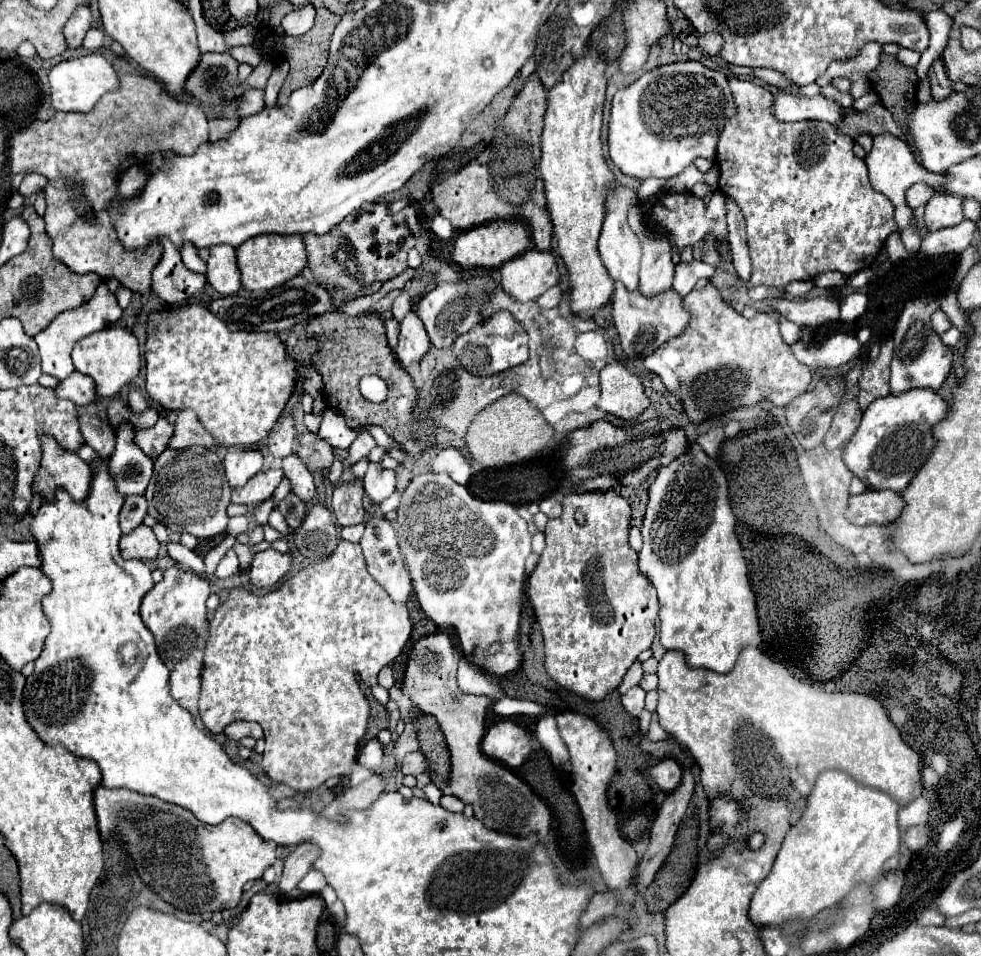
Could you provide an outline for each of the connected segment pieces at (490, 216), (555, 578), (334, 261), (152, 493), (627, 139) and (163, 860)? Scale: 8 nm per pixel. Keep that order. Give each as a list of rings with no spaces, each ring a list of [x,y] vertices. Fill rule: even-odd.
[[[531,75],[523,91],[513,99],[507,115],[499,123],[495,137],[487,149],[471,161],[467,167],[447,177],[443,183],[433,185],[433,201],[443,217],[447,217],[455,229],[471,229],[497,219],[523,219],[531,227],[533,245],[539,251],[551,247],[553,225],[545,205],[543,179],[539,173],[541,159],[541,131],[547,111],[547,91],[541,81]]]
[[[615,489],[593,493],[565,491],[561,503],[563,515],[547,523],[547,547],[541,553],[539,565],[529,575],[527,595],[545,639],[545,669],[549,677],[585,699],[601,701],[617,689],[639,653],[651,647],[659,603],[649,579],[639,573],[637,553],[627,545],[631,527],[629,503]],[[575,509],[585,513],[585,525],[575,521]]]
[[[365,203],[325,235],[305,235],[303,239],[313,275],[339,301],[373,281],[387,281],[403,273],[407,269],[407,253],[417,237],[419,219],[415,207],[403,207],[397,215],[389,215],[387,203]]]
[[[165,449],[163,455],[153,465],[153,477],[147,485],[145,497],[149,501],[149,515],[155,517],[159,523],[163,523],[173,533],[191,533],[203,539],[203,537],[215,537],[219,533],[225,533],[227,529],[229,517],[225,509],[231,503],[231,487],[225,479],[223,459],[215,449],[183,449],[183,451]],[[181,469],[187,469],[187,475],[183,475]]]
[[[697,61],[663,65],[641,75],[633,85],[619,89],[613,97],[609,119],[609,155],[613,163],[631,177],[675,177],[697,157],[715,159],[721,129],[735,113],[735,103],[727,85],[727,77]]]
[[[103,785],[95,789],[95,813],[97,813],[101,839],[105,841],[117,835],[127,855],[133,859],[141,881],[147,887],[151,887],[151,891],[155,891],[163,901],[171,903],[179,911],[203,915],[207,911],[235,909],[239,905],[243,885],[249,879],[261,879],[263,871],[275,863],[277,845],[263,841],[249,823],[237,817],[229,817],[221,825],[205,825],[191,811],[179,805],[137,791],[107,789]]]

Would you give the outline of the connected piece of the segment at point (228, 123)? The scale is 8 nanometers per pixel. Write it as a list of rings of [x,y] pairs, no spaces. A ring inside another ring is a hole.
[[[231,117],[231,119],[209,119],[209,141],[221,141],[227,139],[231,135],[231,131],[235,131],[239,127],[241,119],[239,117]]]

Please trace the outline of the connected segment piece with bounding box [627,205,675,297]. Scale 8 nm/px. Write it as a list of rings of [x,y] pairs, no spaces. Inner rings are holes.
[[[635,205],[629,209],[629,215],[627,215],[627,223],[629,227],[633,229],[633,233],[641,239],[641,245],[643,245],[643,259],[641,259],[641,271],[639,271],[639,291],[645,295],[645,297],[657,297],[659,293],[671,289],[671,283],[673,283],[673,261],[671,261],[671,245],[669,241],[661,235],[657,237],[655,233],[647,231],[647,227],[643,225],[643,213],[641,213],[641,207]]]

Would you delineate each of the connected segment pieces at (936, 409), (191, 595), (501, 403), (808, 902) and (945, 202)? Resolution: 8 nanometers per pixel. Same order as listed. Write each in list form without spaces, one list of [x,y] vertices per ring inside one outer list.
[[[913,389],[899,397],[881,397],[863,413],[861,425],[843,449],[843,461],[867,487],[877,491],[891,489],[899,493],[909,485],[913,475],[921,469],[921,463],[929,457],[935,445],[929,429],[945,419],[945,413],[947,403],[931,389]]]
[[[171,567],[163,573],[163,579],[145,595],[141,603],[141,617],[149,631],[155,635],[157,651],[161,661],[171,671],[171,695],[175,701],[197,715],[197,699],[201,691],[201,667],[203,667],[203,651],[207,643],[207,607],[205,601],[211,595],[211,587],[205,579],[199,579],[197,573],[181,571],[179,567]]]
[[[509,393],[497,399],[497,403],[485,407],[485,411],[473,419],[465,435],[465,443],[473,461],[481,463],[483,467],[507,467],[529,461],[537,457],[551,443],[551,439],[553,427],[545,421],[541,411],[519,393]]]
[[[823,771],[807,797],[801,819],[787,831],[771,873],[753,893],[749,919],[757,927],[811,919],[857,885],[873,883],[883,863],[899,853],[899,809],[901,805],[891,795],[853,781],[845,771]]]
[[[935,193],[925,205],[925,225],[929,231],[959,225],[963,221],[963,205],[955,195]]]

